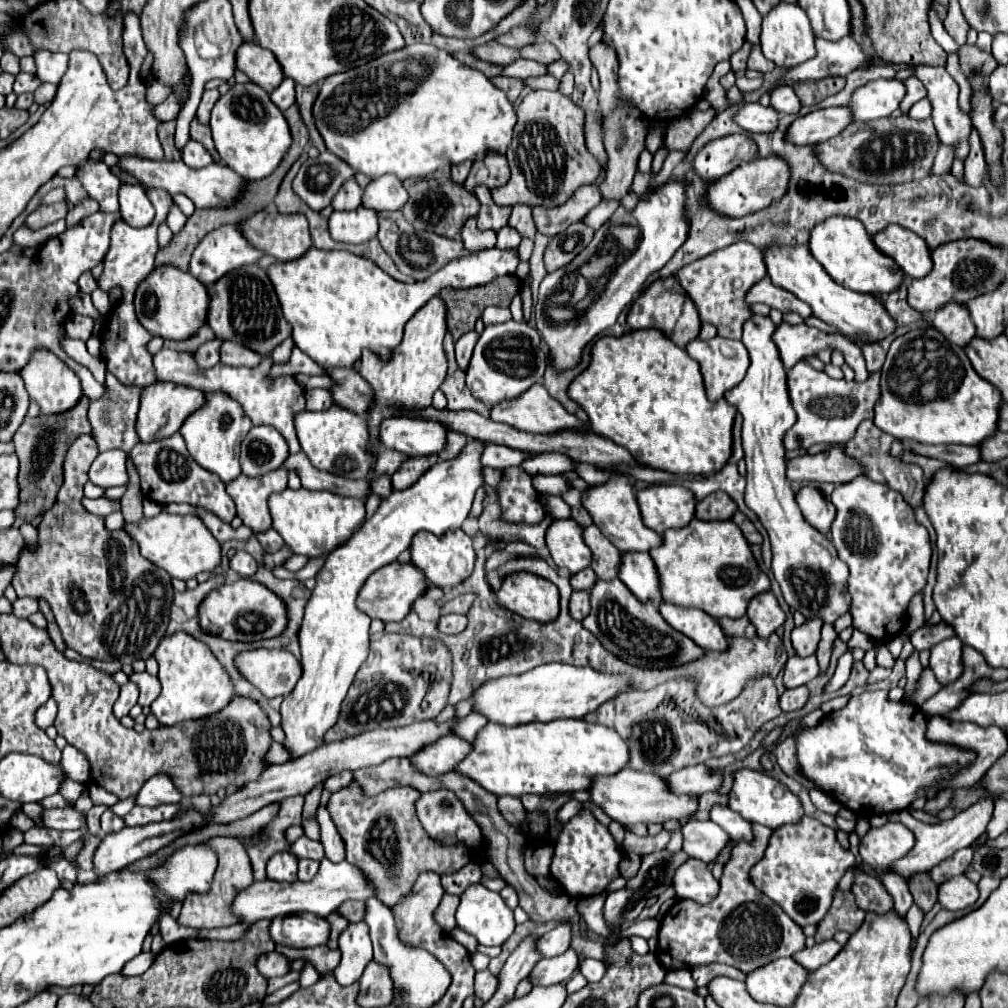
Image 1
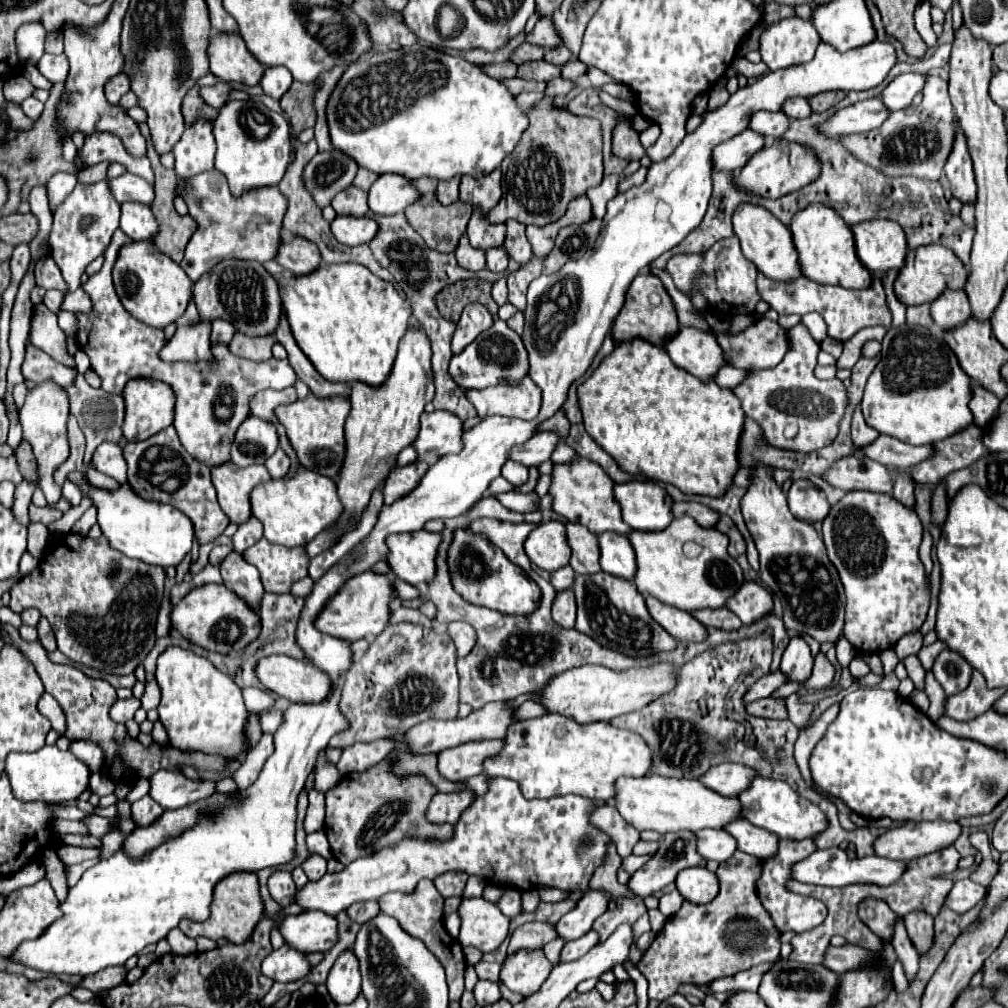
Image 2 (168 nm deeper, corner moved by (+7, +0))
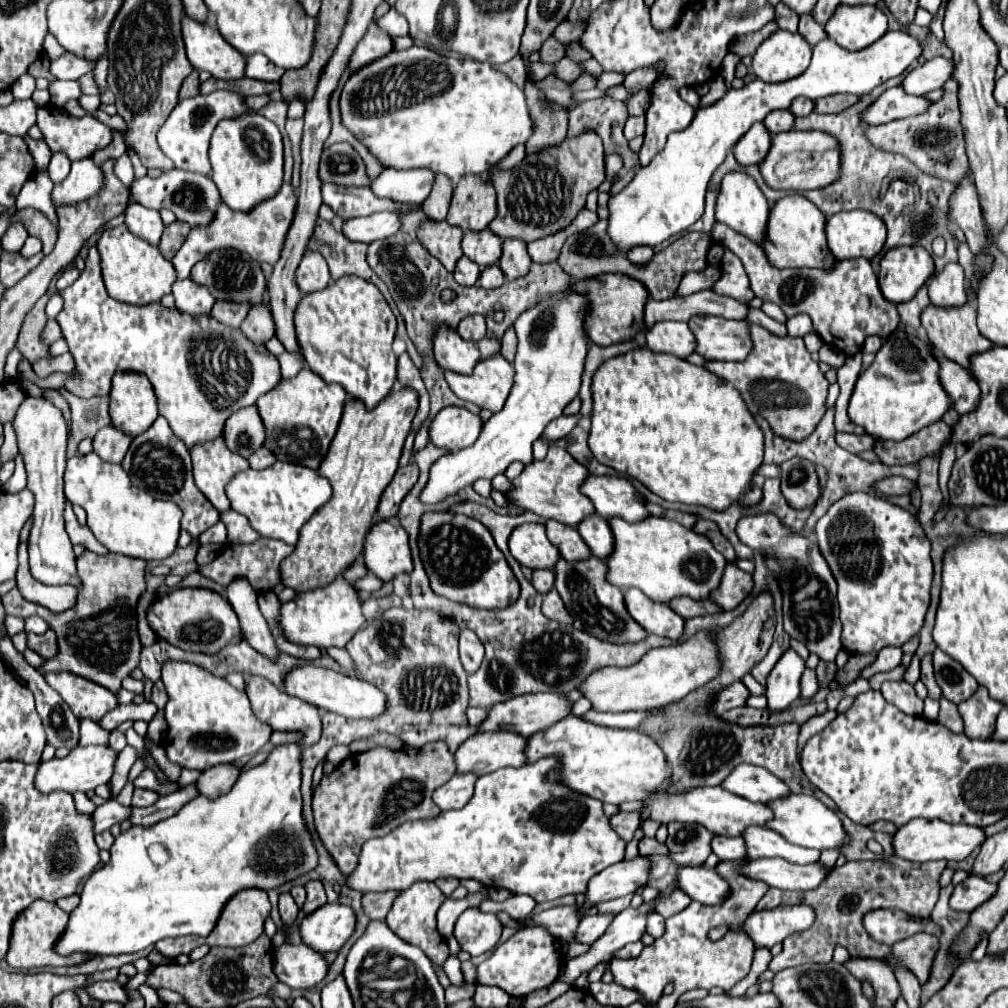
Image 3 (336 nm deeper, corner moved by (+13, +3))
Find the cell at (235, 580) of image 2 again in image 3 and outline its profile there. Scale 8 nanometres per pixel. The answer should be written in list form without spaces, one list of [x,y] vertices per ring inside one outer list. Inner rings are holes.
[[[243,576],[233,578],[233,582],[229,582],[229,586],[227,586],[227,600],[233,606],[239,622],[241,622],[243,638],[247,638],[247,642],[261,654],[275,658],[275,654],[279,650],[277,650],[275,640],[269,632],[269,626],[259,610],[257,590],[253,590],[249,580]]]

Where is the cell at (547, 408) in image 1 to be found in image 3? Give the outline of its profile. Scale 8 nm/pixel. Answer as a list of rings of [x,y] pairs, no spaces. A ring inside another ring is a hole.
[[[499,354],[483,360],[475,366],[473,374],[445,372],[449,388],[465,402],[473,402],[479,408],[499,412],[511,392],[515,378],[513,366]]]

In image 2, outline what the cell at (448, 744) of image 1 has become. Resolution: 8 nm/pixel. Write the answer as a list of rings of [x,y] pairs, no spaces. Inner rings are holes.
[[[471,741],[455,749],[439,753],[439,773],[449,781],[467,779],[483,773],[483,761],[495,757],[503,749],[503,741]]]

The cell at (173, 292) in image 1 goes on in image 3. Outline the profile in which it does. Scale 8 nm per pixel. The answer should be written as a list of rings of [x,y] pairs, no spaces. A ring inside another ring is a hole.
[[[123,224],[103,232],[97,240],[97,248],[101,254],[101,272],[105,288],[115,300],[145,306],[151,302],[161,302],[165,294],[171,294],[171,286],[177,280],[173,264],[165,260],[155,246],[129,234],[129,230]]]

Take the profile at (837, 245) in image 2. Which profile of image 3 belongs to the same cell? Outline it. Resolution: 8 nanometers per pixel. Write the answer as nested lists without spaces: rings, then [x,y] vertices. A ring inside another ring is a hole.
[[[801,194],[781,198],[769,212],[769,230],[763,246],[769,262],[777,268],[825,268],[833,270],[837,258],[827,248],[825,214]]]

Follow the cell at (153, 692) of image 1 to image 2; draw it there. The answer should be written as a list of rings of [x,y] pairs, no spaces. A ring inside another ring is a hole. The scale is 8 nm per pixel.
[[[155,679],[151,683],[147,683],[145,687],[145,695],[140,699],[141,707],[146,711],[156,709],[159,705],[159,685]]]

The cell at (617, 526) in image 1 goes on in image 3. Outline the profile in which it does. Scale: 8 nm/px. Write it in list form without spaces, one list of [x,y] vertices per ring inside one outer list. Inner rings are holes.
[[[551,446],[543,460],[535,460],[529,466],[525,466],[521,476],[513,480],[515,490],[509,494],[509,500],[525,510],[535,512],[537,516],[553,518],[571,528],[577,528],[577,524],[583,518],[595,512],[591,500],[585,494],[581,494],[581,484],[587,478],[589,478],[589,470],[583,464],[579,464],[567,450]]]

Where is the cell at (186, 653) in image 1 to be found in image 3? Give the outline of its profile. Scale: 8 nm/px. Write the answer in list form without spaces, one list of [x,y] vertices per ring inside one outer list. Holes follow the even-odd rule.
[[[167,660],[161,668],[161,680],[169,698],[165,706],[167,732],[163,748],[171,762],[185,768],[207,770],[215,764],[255,756],[259,748],[267,744],[271,726],[253,718],[247,694],[233,688],[225,678],[219,678],[191,662]]]

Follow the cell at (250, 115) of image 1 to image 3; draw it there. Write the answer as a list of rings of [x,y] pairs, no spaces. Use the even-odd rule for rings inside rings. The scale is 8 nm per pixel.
[[[259,112],[225,118],[211,136],[209,160],[213,166],[211,178],[217,184],[223,202],[233,210],[247,212],[265,198],[271,198],[283,182],[283,136],[275,122]]]

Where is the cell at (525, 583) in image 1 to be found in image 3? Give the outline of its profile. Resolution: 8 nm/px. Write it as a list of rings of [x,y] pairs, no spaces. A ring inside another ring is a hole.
[[[427,512],[423,514],[419,552],[435,594],[473,608],[507,608],[519,598],[519,582],[505,556],[495,546],[489,530],[463,514]]]

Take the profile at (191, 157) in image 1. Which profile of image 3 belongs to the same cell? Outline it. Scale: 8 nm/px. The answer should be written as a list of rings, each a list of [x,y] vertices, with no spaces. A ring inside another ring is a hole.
[[[217,90],[217,92],[205,94],[205,96],[199,94],[195,98],[181,100],[173,108],[173,112],[167,118],[167,122],[163,124],[163,128],[157,134],[159,146],[165,152],[165,156],[169,156],[173,160],[175,168],[187,170],[187,172],[211,174],[207,148],[209,148],[209,138],[211,138],[213,128],[217,126],[217,122],[221,118],[235,118],[237,114],[243,114],[243,112],[249,112],[249,108],[243,102],[243,96],[227,92],[227,90]]]

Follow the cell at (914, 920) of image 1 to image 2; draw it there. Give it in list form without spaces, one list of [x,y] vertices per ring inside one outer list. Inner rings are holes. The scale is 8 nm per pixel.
[[[896,961],[896,963],[893,965],[892,977],[895,991],[898,993],[904,992],[907,989],[909,983],[907,981],[905,972],[903,971],[903,966],[901,963],[899,963],[899,961]]]

